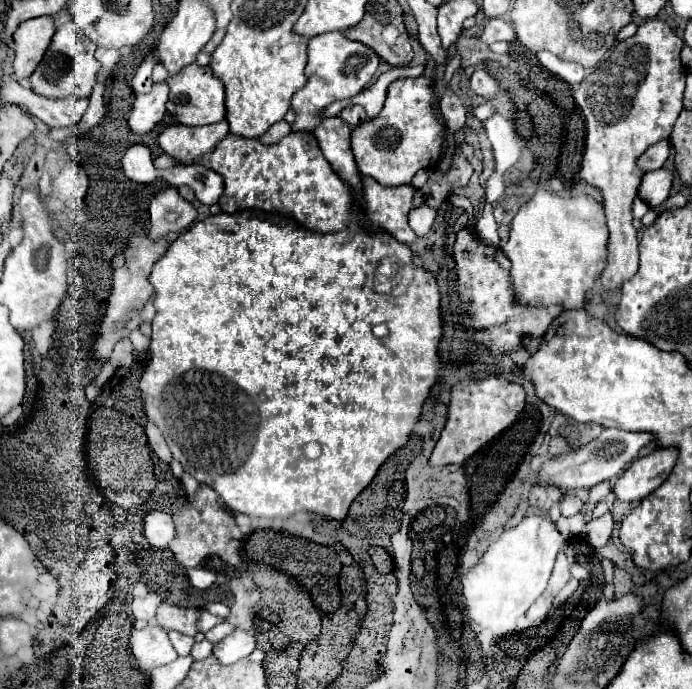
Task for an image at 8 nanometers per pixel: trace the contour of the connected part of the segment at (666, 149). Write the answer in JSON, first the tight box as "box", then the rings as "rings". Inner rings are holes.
{"box":[636,140,670,172],"rings":[[[668,140],[664,142],[658,142],[656,146],[650,146],[636,162],[636,166],[642,170],[642,172],[648,172],[648,170],[658,170],[664,166],[666,158],[670,156],[670,144]]]}

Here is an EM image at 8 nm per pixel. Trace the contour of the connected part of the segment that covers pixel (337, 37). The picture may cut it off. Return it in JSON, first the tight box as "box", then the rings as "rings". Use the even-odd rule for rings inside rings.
{"box":[292,32,380,130],"rings":[[[324,32],[308,40],[308,66],[306,66],[306,78],[308,84],[298,90],[292,96],[292,108],[298,112],[296,122],[292,124],[292,130],[314,130],[316,128],[316,112],[336,100],[352,98],[358,92],[362,92],[368,82],[372,80],[376,68],[380,64],[380,56],[364,46],[362,42],[348,40],[342,32]]]}

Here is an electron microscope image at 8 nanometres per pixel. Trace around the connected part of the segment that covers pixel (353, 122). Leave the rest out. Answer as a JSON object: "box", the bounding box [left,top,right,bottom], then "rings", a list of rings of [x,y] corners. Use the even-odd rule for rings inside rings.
{"box":[340,106,366,128],"rings":[[[348,106],[340,112],[340,118],[346,120],[352,128],[356,128],[358,124],[366,122],[366,110],[362,106]]]}

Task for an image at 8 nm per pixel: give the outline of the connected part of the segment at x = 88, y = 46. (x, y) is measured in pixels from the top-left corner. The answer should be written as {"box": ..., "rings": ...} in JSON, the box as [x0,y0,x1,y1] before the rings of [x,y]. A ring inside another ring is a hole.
{"box":[30,22,100,98],"rings":[[[66,22],[60,26],[52,38],[50,48],[46,50],[40,66],[30,76],[34,92],[48,96],[48,98],[88,98],[92,94],[92,88],[96,84],[96,74],[100,70],[100,62],[94,58],[96,44],[88,42],[84,34],[80,34],[74,26],[74,22]]]}

